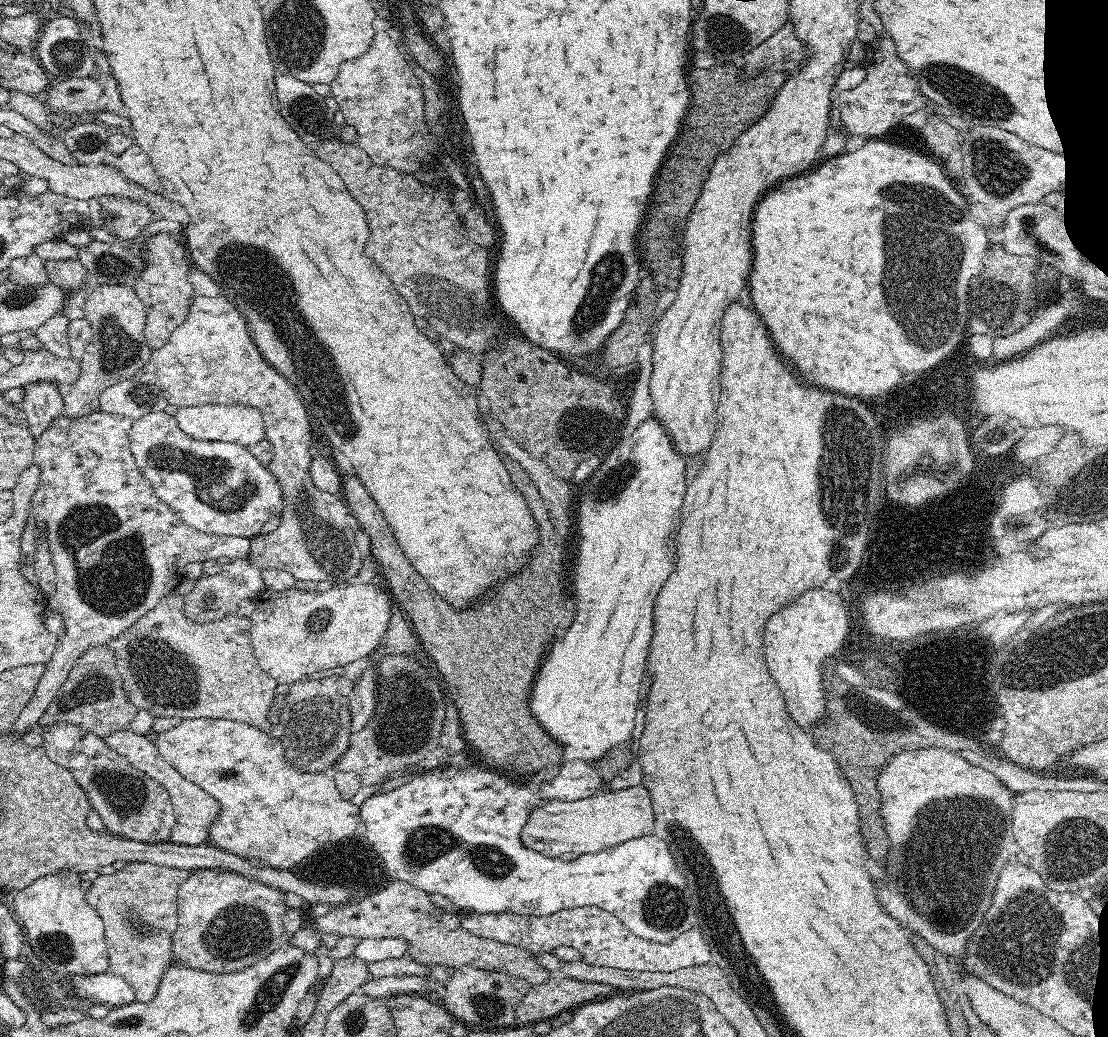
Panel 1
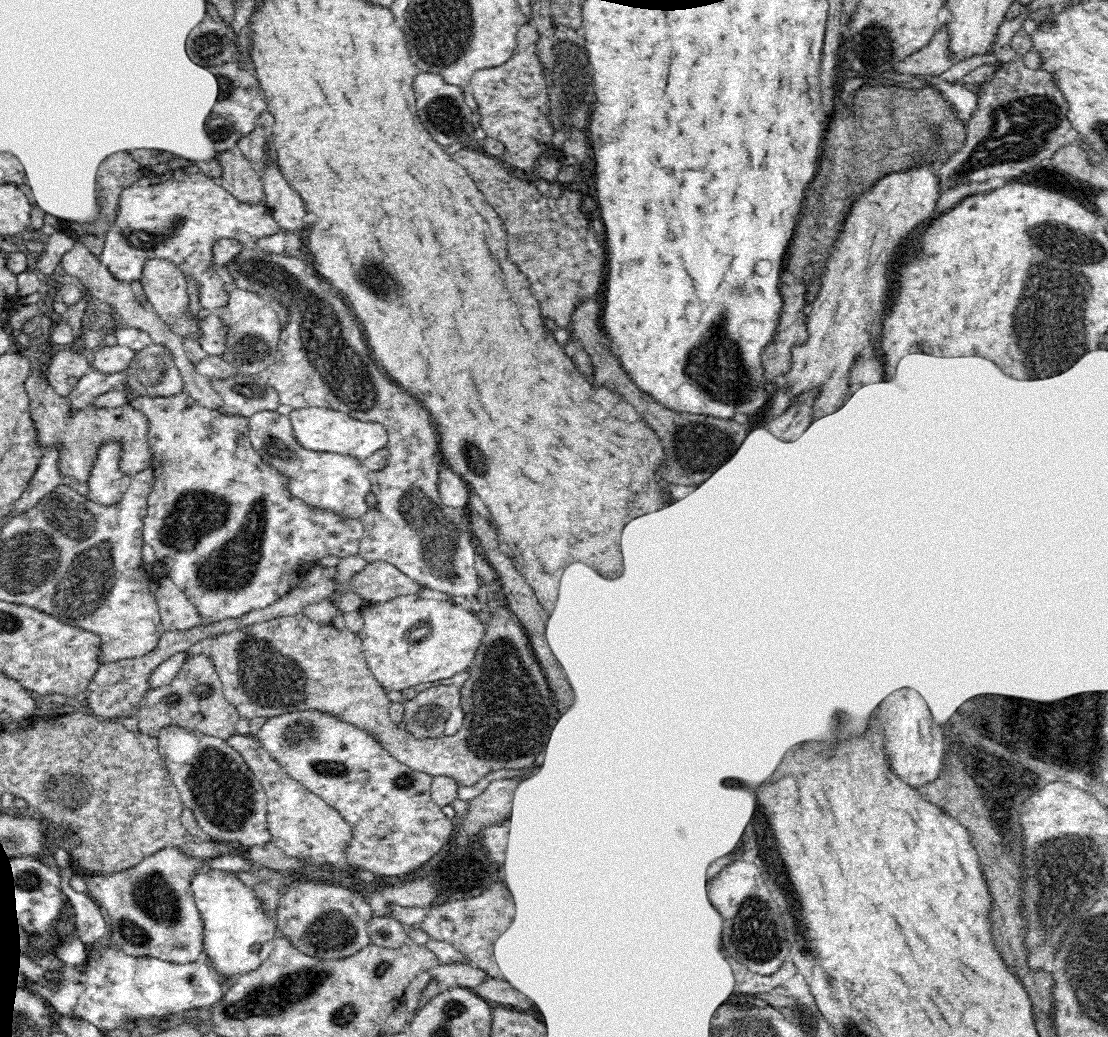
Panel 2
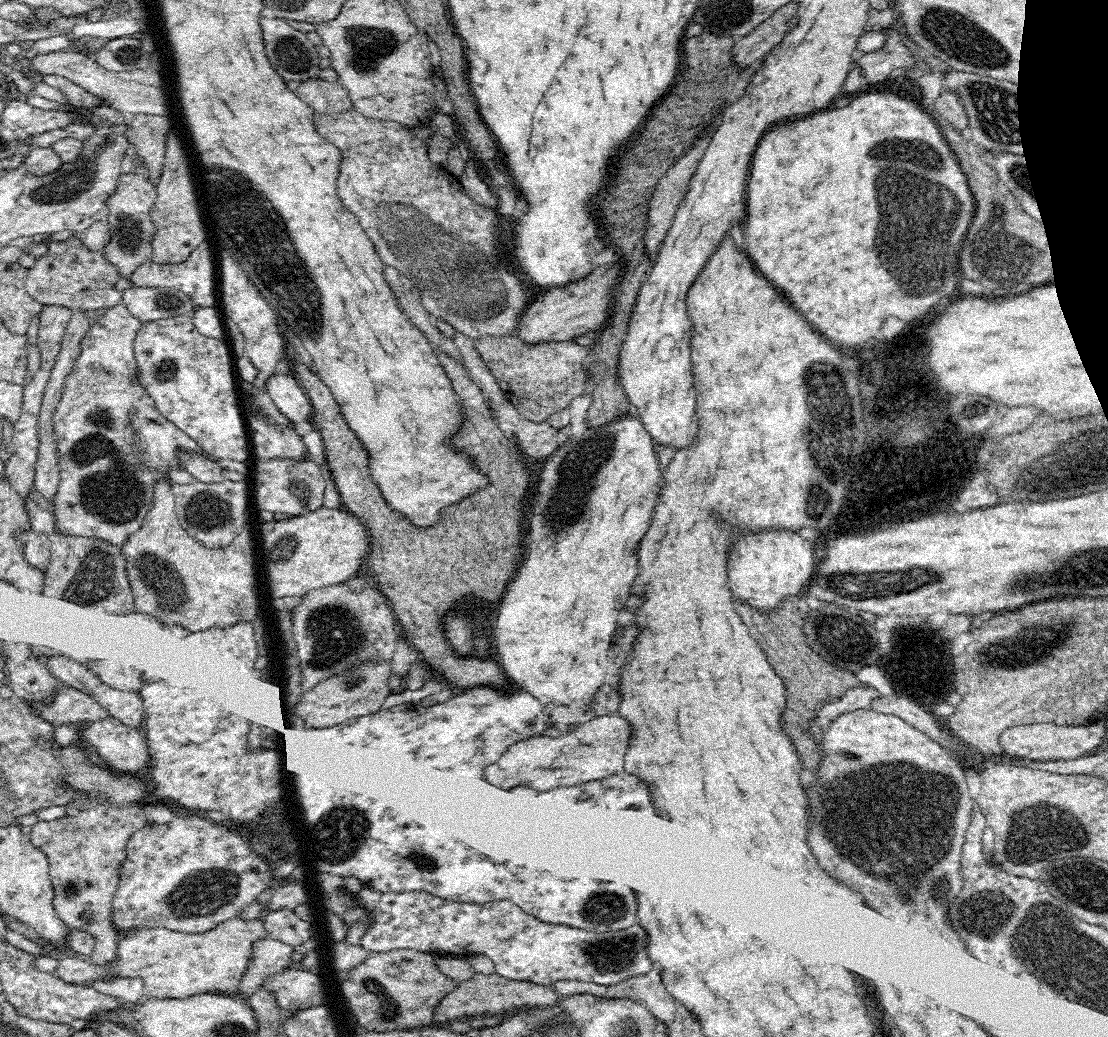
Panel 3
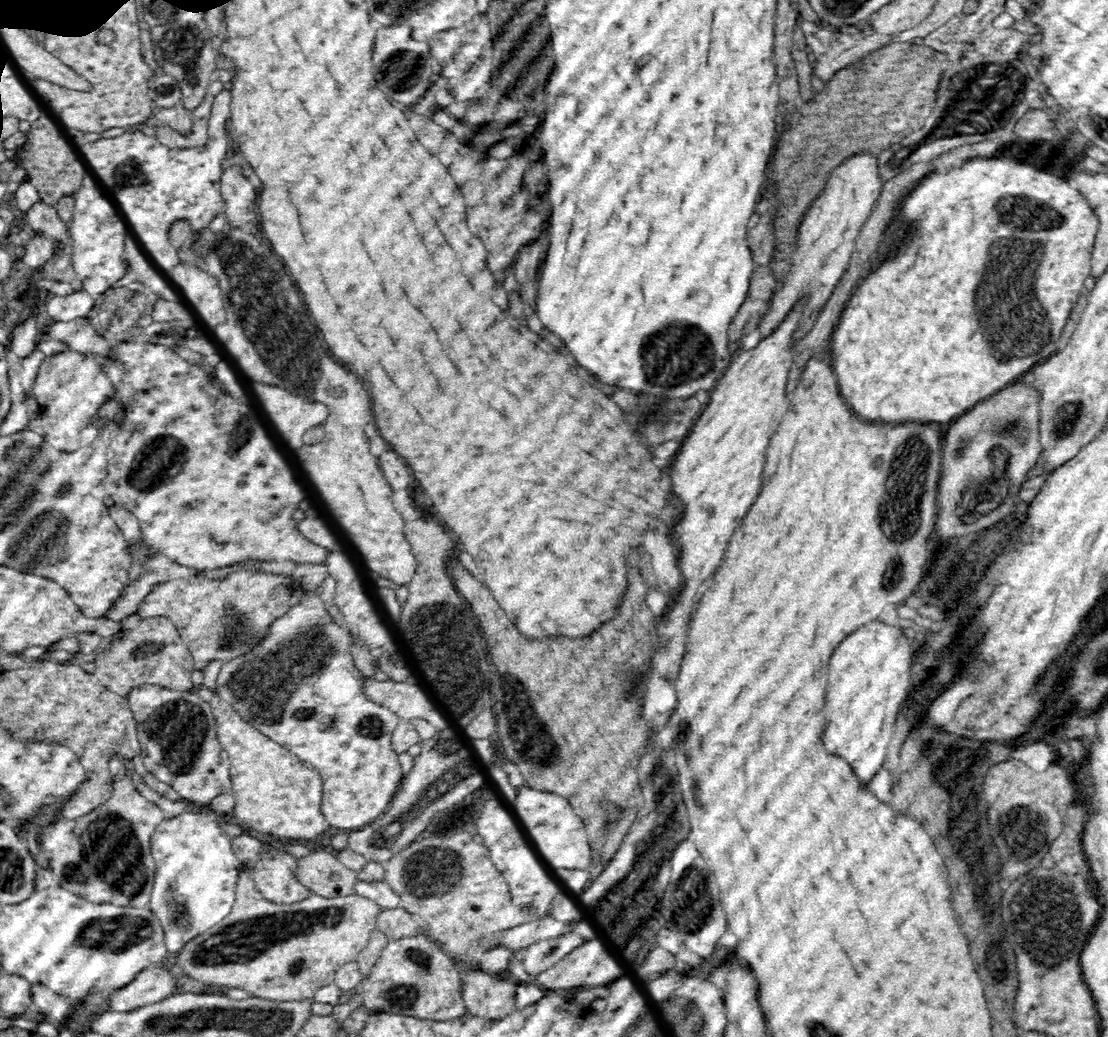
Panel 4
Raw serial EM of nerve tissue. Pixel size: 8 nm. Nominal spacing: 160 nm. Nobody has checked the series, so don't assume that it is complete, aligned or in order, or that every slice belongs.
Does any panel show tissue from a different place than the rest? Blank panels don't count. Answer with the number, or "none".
none

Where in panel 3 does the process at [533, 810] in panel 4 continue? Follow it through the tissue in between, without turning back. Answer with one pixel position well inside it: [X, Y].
[592, 751]

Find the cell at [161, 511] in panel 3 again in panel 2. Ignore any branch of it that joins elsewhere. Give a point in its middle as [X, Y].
[289, 664]

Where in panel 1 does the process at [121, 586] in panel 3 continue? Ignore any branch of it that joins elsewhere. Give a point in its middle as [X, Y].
[94, 697]

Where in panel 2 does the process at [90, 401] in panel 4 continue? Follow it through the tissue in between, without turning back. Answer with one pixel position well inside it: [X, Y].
[107, 485]

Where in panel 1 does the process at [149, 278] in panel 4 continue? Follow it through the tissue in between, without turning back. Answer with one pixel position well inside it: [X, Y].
[31, 270]

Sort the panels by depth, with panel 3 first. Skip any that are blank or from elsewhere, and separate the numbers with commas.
3, 1, 2, 4

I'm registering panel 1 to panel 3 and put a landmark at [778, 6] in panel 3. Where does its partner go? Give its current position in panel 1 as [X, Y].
[767, 43]

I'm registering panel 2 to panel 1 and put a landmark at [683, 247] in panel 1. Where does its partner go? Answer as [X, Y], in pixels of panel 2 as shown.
[810, 270]

